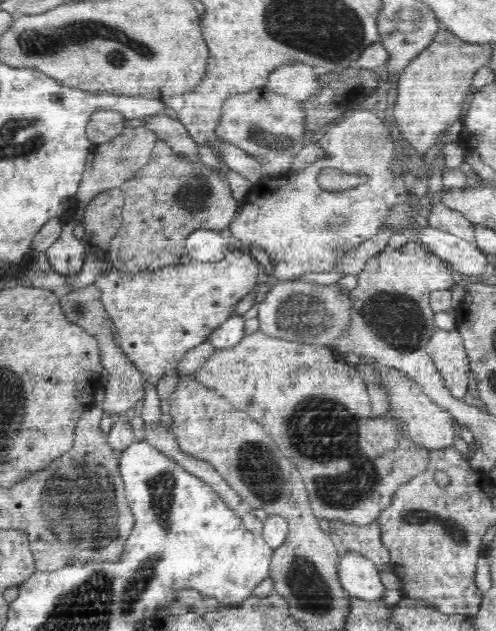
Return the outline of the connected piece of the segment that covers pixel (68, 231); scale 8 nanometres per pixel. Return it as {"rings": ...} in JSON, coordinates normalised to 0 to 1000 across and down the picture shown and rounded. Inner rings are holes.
{"rings":[[[149,347],[133,349],[117,382],[89,399],[105,426],[131,437],[161,433],[169,423],[173,398],[171,390],[149,372],[153,357]]]}

